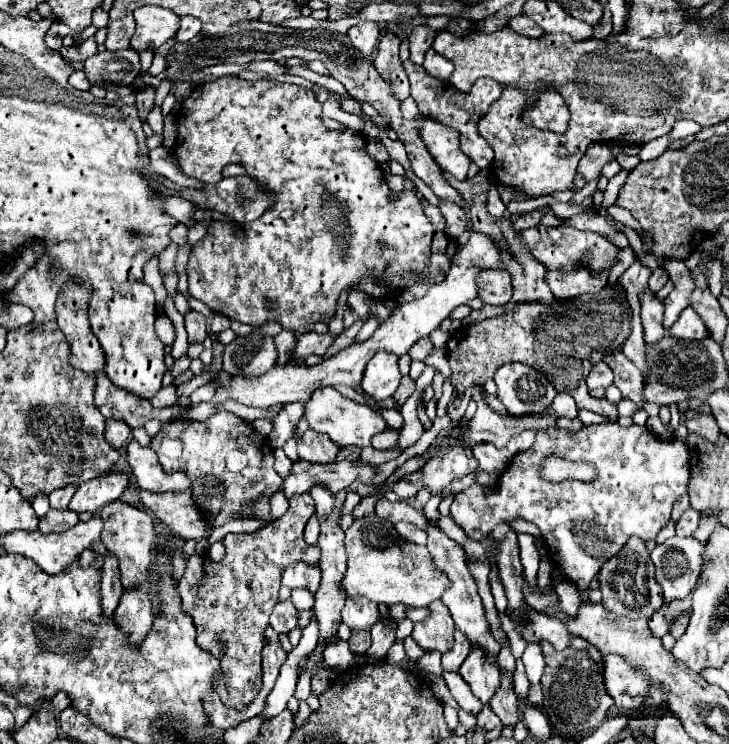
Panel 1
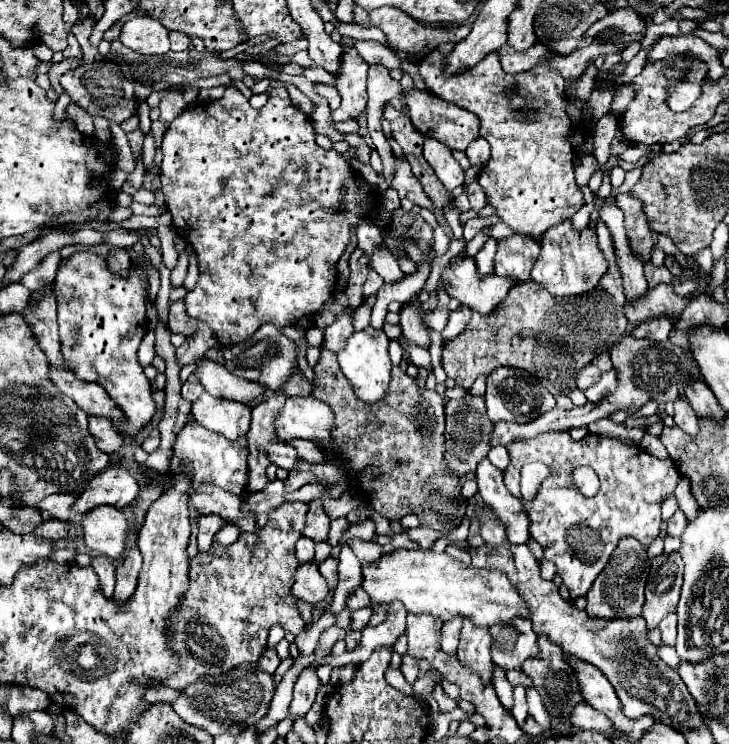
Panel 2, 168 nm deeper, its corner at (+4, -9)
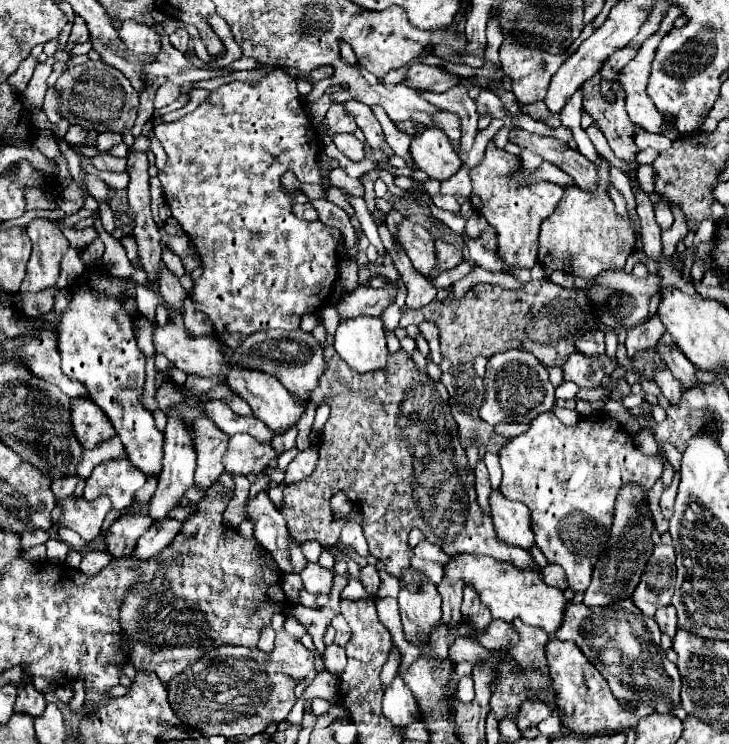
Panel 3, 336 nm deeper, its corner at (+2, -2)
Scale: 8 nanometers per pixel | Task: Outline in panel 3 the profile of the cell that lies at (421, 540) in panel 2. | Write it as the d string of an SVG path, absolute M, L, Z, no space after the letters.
M429 541L419 543L419 545L413 549L413 553L415 553L417 557L421 557L421 559L427 559L427 561L433 561L433 563L439 563L439 565L443 565L443 563L449 559L437 545L433 545L433 543L429 543Z

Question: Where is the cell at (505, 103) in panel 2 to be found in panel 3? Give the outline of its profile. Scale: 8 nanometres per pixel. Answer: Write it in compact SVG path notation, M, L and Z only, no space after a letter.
M491 141L485 149L485 159L481 161L481 165L477 165L469 171L471 183L473 183L469 201L471 201L473 209L481 217L485 217L487 223L495 229L497 255L507 265L505 271L509 271L513 267L531 269L537 263L539 225L549 215L549 211L553 211L557 207L557 203L563 195L563 187L549 183L549 181L541 181L535 185L521 185L527 179L527 175L523 175L523 177L511 175L519 167L521 167L519 159L515 159L513 155L509 155L503 149L497 149L495 143Z

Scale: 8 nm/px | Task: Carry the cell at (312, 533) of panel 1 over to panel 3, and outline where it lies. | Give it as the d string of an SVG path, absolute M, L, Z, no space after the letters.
M307 541L307 543L301 545L301 549L303 549L305 559L307 559L307 561L313 561L313 563L319 559L319 555L321 555L321 551L323 551L323 547L321 547L317 541Z

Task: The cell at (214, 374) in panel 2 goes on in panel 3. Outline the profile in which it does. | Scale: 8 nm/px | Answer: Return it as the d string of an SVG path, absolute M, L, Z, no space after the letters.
M169 319L165 325L157 325L153 323L153 345L155 345L155 353L165 355L175 367L179 367L185 373L195 373L195 375L203 375L203 377L213 377L213 375L223 375L223 379L229 373L229 363L225 363L219 347L221 343L215 337L195 337L191 333L187 333L183 323L175 323L173 319Z

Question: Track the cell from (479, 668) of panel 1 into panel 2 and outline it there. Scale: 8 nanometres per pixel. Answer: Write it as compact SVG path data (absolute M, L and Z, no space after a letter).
M465 620L463 630L461 630L461 642L459 642L457 658L463 666L477 672L483 684L489 684L491 676L493 676L489 630L487 628L475 628L475 626L471 626L471 622Z

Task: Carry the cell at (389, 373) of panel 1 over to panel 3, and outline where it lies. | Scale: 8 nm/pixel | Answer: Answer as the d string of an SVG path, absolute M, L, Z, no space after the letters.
M369 315L341 319L335 331L335 351L359 373L385 367L389 351L381 319Z

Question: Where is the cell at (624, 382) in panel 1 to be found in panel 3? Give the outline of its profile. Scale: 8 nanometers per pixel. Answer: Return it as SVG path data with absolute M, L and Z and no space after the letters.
M587 331L575 339L575 349L583 355L601 355L605 353L605 335L603 331Z

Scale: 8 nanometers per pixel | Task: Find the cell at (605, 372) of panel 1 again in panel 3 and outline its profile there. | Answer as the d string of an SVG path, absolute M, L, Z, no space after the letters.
M571 353L563 363L563 379L579 387L593 389L593 387L601 387L603 377L611 375L615 367L617 367L617 361L613 361L607 355Z

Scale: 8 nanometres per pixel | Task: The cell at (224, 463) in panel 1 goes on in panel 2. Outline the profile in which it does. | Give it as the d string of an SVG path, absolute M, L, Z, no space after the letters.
M187 422L185 428L177 434L177 444L173 446L173 454L169 458L169 470L171 474L189 472L194 487L200 484L213 484L231 494L245 496L249 480L247 458L249 458L247 436L241 436L237 440L227 440L223 434L209 432L197 422Z

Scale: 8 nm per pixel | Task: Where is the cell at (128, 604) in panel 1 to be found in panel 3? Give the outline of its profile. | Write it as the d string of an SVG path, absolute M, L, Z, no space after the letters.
M161 519L155 521L139 539L139 545L135 549L135 557L137 559L151 559L157 553L161 553L171 541L173 537L181 531L181 521L177 519Z

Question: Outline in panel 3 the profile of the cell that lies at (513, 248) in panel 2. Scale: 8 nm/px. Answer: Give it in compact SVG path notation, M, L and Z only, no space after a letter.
M487 227L477 239L467 239L465 245L469 251L469 261L473 265L487 271L503 271L505 265L497 259L497 239L491 227Z

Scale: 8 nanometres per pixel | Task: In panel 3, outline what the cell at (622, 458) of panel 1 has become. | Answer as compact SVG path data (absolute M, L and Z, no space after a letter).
M551 411L531 421L527 433L513 437L501 451L501 493L521 501L531 511L535 543L549 563L565 569L569 589L585 591L593 563L601 553L613 521L615 497L621 485L635 481L649 489L663 471L659 455L643 455L623 425L601 413L581 417L579 423L563 425Z

